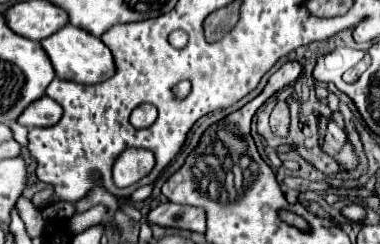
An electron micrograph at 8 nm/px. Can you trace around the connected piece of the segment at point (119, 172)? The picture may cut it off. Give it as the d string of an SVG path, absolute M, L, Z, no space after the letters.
M128 149L114 163L114 183L118 187L128 187L142 177L146 177L154 167L154 155L146 149Z

